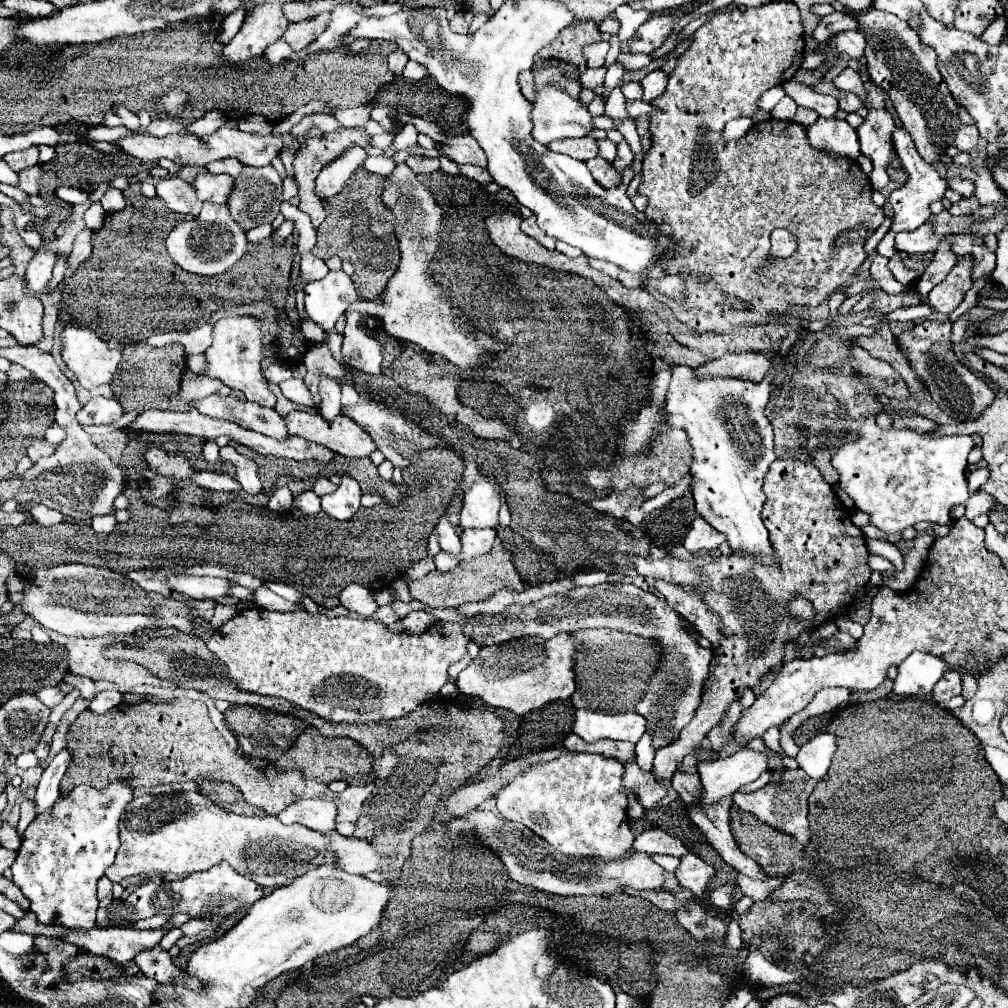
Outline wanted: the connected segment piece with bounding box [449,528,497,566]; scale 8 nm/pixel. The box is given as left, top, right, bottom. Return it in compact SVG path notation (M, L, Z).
M471 528L471 530L463 530L461 532L461 544L463 544L463 552L459 558L449 556L449 560L457 566L463 560L469 560L469 556L479 556L491 550L493 542L497 538L497 530L495 528Z

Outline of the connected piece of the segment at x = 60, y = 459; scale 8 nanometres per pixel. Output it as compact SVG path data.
M71 426L65 430L67 438L59 444L55 454L41 458L23 474L29 482L29 502L41 502L73 520L87 520L111 512L113 500L125 490L127 468L113 462L105 450L97 448L81 426Z

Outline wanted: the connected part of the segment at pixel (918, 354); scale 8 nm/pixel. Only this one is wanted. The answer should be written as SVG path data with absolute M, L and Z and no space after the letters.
M923 320L913 324L909 330L903 330L897 336L897 346L899 352L909 360L911 370L929 388L933 400L947 416L959 422L975 420L995 400L995 392L989 390L981 378L971 374L971 370L961 364L957 354L953 352L949 320Z

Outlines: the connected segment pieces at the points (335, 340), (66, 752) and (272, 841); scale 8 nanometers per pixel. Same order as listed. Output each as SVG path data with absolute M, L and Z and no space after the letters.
M333 330L333 332L329 332L327 336L325 336L325 340L329 342L329 348L331 348L331 354L333 354L333 358L339 362L339 364L343 364L347 370L353 370L347 362L345 362L345 358L343 358L343 354L341 354L341 336Z
M63 748L53 762L43 770L43 776L39 780L37 792L35 792L35 802L37 802L37 814L49 814L49 808L55 804L55 800L61 796L59 782L65 776L73 756L69 748Z
M179 790L171 794L143 794L129 804L121 818L121 848L113 866L105 870L105 876L111 882L157 872L183 876L227 862L259 886L279 888L291 884L313 866L323 864L327 844L337 850L339 866L349 872L367 874L397 860L395 851L390 852L390 859L384 856L383 860L369 840L341 834L323 836L301 824L285 826L275 816L237 816L217 806L201 792Z

